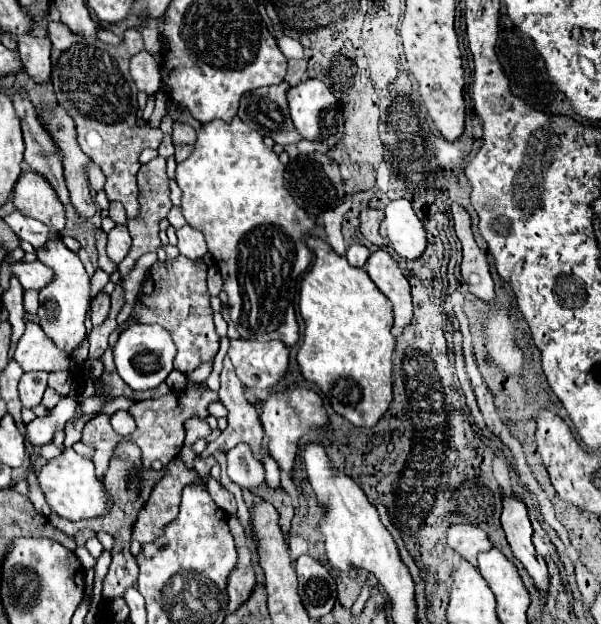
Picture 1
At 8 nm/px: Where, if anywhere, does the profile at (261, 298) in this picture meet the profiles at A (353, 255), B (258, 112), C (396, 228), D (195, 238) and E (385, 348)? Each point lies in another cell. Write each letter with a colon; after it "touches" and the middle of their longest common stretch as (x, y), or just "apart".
A: apart
B: touches (249, 126)
C: apart
D: touches (201, 232)
E: touches (310, 262)

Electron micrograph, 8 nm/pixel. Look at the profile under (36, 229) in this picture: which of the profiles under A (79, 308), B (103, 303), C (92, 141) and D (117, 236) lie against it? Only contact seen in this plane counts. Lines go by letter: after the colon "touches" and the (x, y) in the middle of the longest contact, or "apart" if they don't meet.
A: touches (46, 240)
B: apart
C: apart
D: apart

